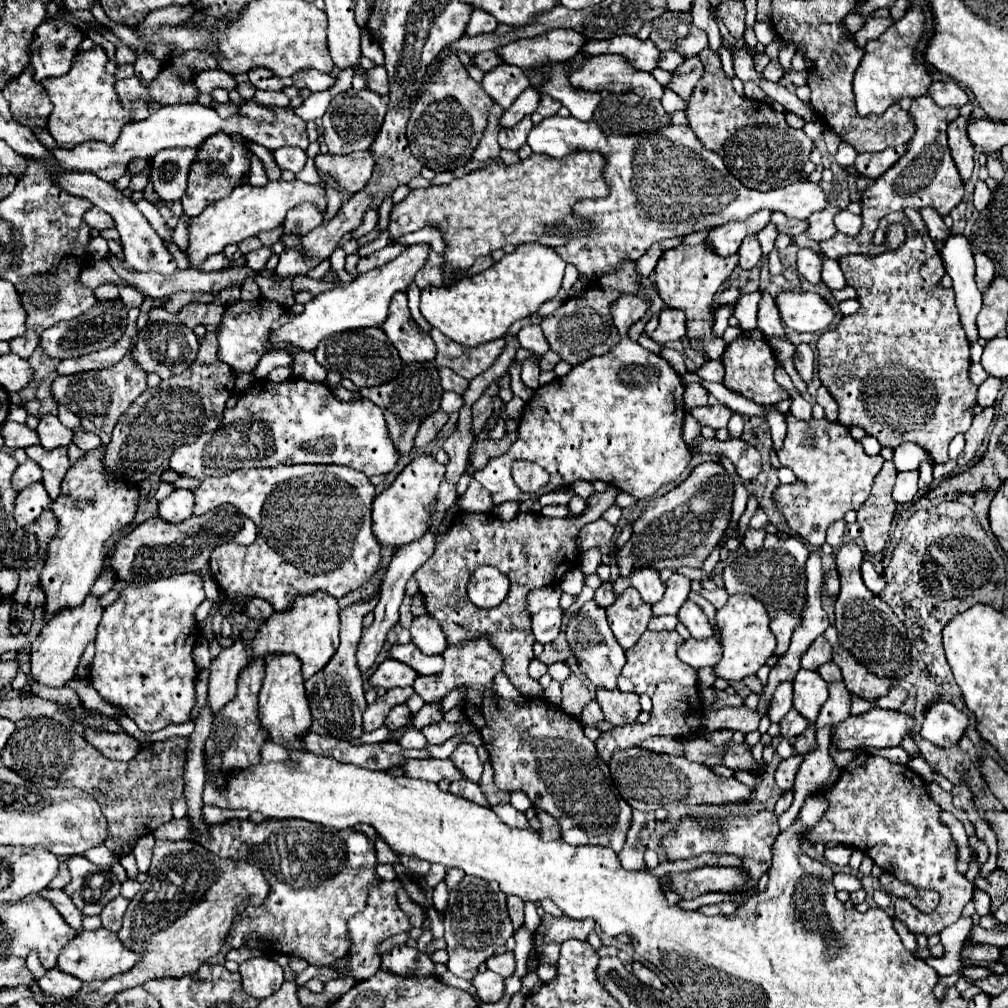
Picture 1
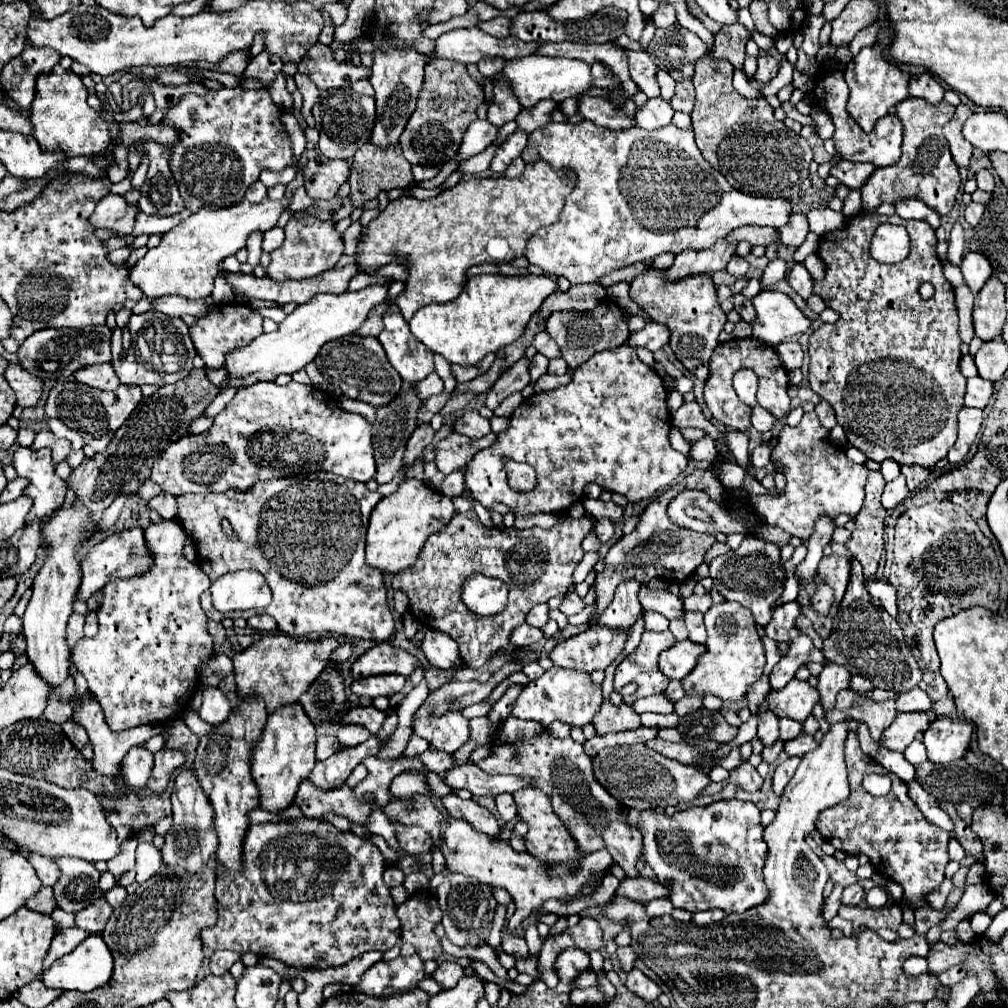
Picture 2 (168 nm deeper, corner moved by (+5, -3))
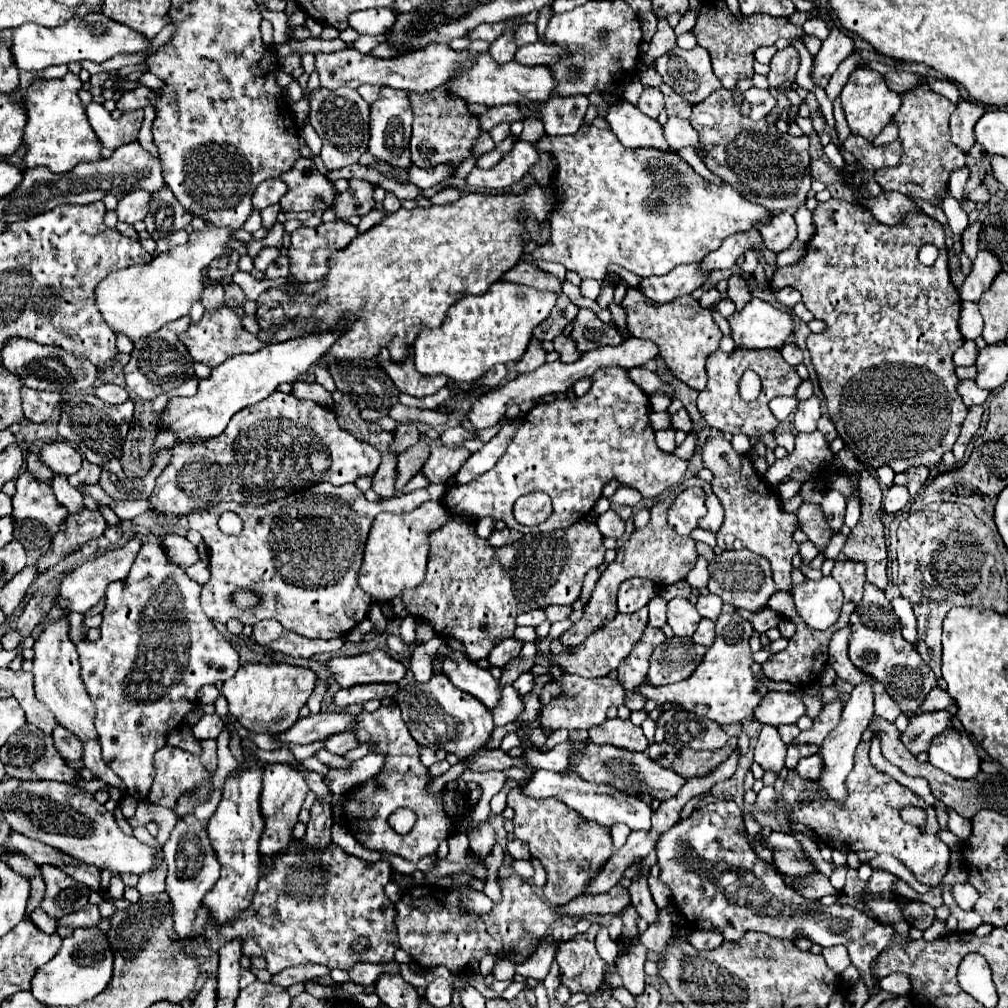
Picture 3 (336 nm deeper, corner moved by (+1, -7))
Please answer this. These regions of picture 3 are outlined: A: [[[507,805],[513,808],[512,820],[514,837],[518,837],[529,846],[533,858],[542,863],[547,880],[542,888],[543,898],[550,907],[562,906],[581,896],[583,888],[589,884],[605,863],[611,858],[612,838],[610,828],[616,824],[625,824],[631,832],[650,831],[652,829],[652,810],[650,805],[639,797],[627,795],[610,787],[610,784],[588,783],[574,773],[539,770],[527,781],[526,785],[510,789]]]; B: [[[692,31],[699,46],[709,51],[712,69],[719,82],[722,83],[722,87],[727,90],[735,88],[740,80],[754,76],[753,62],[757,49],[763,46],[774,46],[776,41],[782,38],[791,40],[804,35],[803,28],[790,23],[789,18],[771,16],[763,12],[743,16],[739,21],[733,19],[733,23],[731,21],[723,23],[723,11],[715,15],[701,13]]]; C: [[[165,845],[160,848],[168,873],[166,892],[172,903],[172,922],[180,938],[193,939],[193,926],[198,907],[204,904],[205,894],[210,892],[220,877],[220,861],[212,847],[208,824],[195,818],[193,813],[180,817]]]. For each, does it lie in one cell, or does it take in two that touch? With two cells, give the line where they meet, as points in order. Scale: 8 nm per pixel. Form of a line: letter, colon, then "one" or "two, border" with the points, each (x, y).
A: two, border (520, 787), (527, 796), (555, 797), (581, 817), (609, 828)
B: one
C: one

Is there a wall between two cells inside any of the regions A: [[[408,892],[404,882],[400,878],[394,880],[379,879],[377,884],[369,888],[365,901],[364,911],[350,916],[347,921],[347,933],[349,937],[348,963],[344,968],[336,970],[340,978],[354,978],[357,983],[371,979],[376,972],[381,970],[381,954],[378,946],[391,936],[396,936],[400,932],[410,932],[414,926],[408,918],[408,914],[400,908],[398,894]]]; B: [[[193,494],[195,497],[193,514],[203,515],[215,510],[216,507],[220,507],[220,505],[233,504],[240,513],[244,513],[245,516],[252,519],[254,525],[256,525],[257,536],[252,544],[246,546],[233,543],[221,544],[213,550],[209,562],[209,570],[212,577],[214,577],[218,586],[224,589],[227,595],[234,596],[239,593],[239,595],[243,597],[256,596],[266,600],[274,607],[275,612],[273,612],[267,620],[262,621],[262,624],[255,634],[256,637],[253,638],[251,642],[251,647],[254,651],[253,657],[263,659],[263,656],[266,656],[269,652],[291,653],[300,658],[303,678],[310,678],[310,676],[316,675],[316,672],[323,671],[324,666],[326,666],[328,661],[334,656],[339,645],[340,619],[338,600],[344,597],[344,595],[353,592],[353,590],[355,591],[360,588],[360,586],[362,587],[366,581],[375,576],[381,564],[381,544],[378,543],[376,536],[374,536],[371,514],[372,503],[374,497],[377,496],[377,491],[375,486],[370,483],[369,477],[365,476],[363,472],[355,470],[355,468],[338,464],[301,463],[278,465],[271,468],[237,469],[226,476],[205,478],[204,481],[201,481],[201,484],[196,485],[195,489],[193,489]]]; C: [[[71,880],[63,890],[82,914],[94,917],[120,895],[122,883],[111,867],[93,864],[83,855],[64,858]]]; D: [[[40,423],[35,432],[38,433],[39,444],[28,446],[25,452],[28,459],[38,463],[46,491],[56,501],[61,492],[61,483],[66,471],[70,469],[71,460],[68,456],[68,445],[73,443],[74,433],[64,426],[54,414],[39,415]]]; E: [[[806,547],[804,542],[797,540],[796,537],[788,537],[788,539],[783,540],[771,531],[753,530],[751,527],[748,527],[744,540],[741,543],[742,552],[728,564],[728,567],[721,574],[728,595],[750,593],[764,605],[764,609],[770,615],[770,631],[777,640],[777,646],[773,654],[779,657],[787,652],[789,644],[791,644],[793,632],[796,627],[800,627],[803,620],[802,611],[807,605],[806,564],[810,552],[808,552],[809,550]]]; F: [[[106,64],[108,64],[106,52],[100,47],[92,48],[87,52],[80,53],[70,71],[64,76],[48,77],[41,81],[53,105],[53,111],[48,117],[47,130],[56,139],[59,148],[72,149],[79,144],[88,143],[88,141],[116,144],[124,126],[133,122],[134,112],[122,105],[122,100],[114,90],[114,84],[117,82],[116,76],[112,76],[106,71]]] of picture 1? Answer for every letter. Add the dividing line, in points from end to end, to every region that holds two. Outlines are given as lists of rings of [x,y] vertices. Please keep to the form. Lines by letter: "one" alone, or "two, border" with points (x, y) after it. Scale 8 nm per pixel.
A: one
B: two, border (338, 599), (327, 591), (316, 589), (298, 594), (289, 607), (275, 611)
C: one
D: two, border (39, 444), (47, 449), (60, 446), (66, 447)
E: two, border (767, 532), (764, 536), (763, 544), (757, 549), (742, 550)
F: one

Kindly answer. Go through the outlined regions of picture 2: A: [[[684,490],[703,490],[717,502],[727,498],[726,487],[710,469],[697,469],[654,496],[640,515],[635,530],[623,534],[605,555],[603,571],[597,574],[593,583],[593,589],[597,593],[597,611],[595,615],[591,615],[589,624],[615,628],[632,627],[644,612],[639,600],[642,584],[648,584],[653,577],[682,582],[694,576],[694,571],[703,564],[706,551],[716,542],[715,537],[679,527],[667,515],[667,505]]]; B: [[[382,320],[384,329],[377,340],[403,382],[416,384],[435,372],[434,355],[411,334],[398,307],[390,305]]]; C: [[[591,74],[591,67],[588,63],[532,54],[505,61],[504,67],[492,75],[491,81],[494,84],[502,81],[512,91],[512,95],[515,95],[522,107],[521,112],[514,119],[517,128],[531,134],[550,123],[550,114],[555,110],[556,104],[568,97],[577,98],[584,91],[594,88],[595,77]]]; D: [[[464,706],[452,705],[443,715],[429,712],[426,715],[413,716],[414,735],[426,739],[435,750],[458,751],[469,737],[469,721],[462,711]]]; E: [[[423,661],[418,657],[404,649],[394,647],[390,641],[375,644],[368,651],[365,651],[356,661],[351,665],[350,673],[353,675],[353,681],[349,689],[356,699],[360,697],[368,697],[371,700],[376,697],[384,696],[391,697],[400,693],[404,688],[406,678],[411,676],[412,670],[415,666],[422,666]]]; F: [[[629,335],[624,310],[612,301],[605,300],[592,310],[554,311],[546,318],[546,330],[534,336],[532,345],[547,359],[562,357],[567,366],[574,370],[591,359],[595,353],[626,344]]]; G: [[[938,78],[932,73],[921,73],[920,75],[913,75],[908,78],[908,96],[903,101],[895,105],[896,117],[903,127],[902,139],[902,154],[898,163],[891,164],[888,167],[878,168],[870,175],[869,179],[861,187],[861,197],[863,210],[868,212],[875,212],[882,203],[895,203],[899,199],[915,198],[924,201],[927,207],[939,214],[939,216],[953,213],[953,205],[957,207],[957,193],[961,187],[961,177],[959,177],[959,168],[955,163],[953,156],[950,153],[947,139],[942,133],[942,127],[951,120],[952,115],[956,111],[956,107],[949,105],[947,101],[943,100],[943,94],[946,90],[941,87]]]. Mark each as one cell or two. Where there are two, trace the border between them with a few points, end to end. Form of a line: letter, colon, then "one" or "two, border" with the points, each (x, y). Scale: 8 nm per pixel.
A: two, border (641, 584), (634, 578), (624, 579), (615, 588), (608, 605), (592, 622)
B: one
C: two, border (556, 103), (546, 99), (539, 101), (528, 109), (522, 108)
D: one
E: two, border (405, 678), (400, 674), (388, 673), (366, 676), (356, 680)
F: two, border (546, 330), (555, 341), (562, 356)
G: two, border (908, 96), (919, 96), (933, 104), (942, 100)

